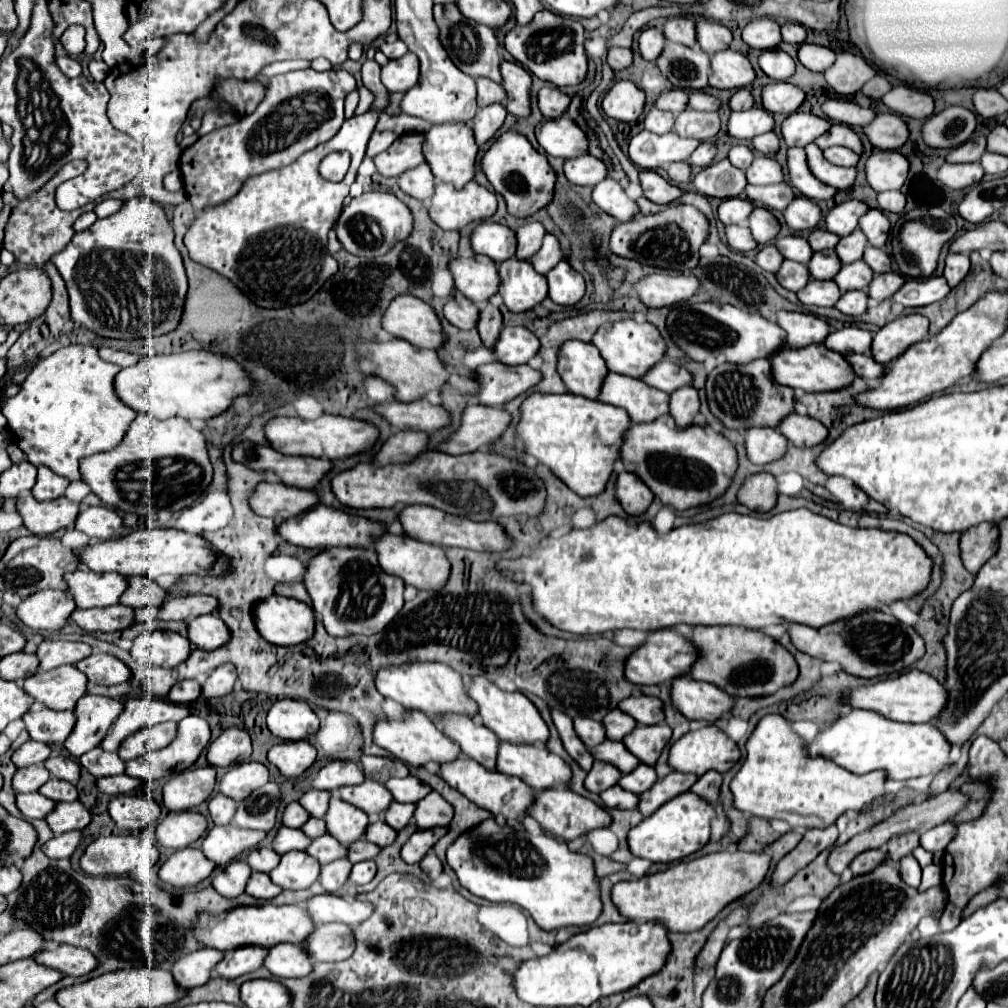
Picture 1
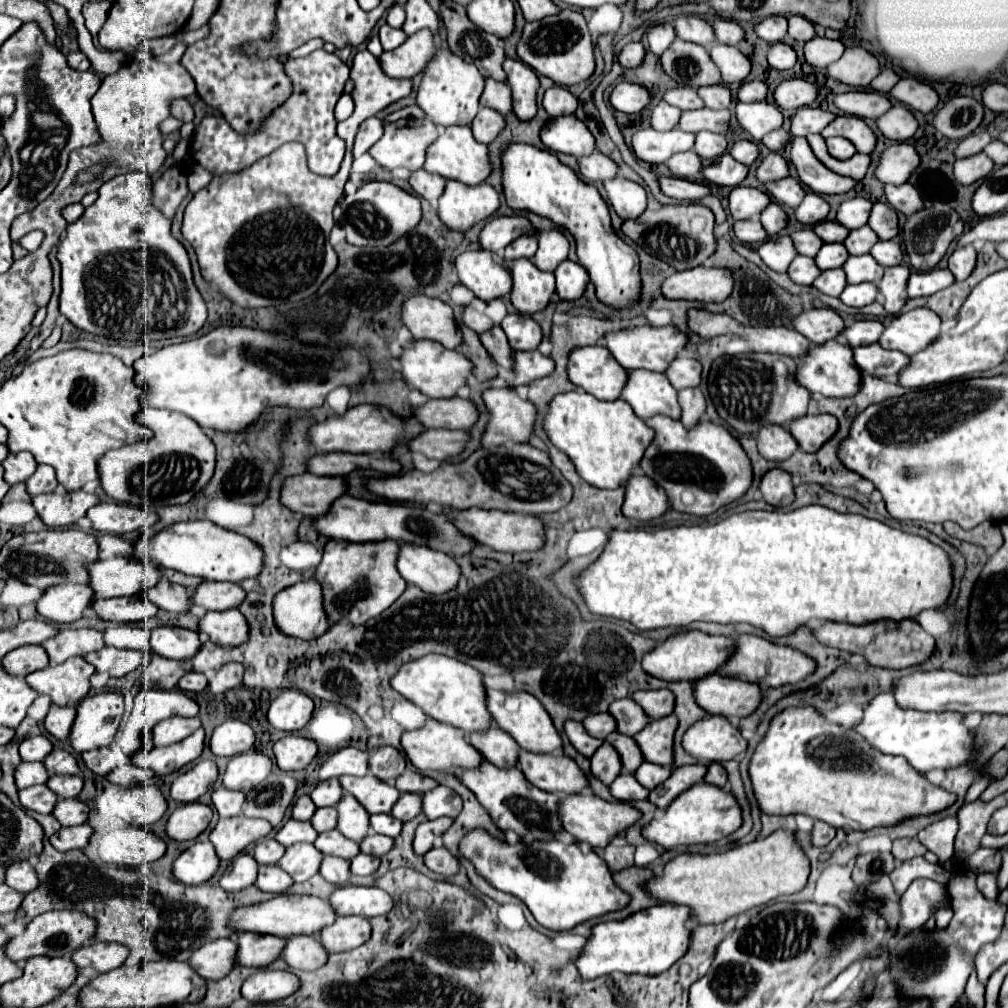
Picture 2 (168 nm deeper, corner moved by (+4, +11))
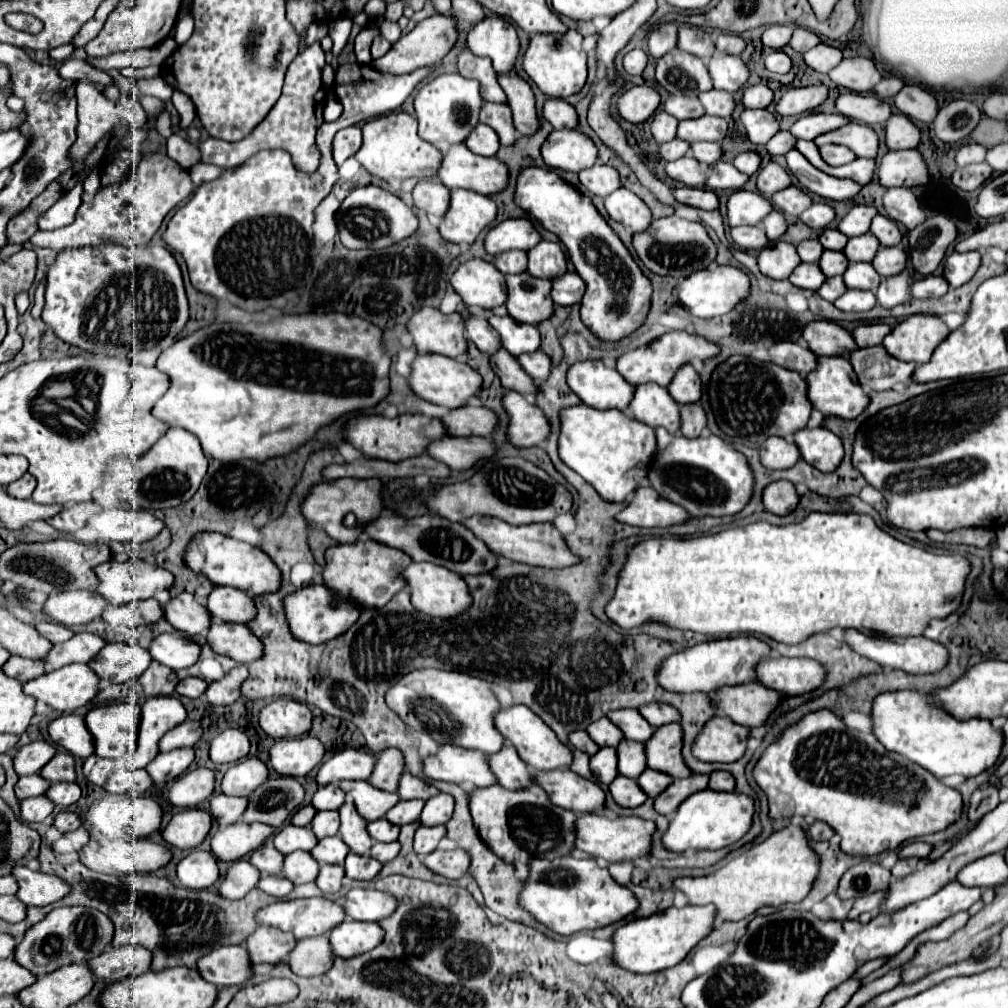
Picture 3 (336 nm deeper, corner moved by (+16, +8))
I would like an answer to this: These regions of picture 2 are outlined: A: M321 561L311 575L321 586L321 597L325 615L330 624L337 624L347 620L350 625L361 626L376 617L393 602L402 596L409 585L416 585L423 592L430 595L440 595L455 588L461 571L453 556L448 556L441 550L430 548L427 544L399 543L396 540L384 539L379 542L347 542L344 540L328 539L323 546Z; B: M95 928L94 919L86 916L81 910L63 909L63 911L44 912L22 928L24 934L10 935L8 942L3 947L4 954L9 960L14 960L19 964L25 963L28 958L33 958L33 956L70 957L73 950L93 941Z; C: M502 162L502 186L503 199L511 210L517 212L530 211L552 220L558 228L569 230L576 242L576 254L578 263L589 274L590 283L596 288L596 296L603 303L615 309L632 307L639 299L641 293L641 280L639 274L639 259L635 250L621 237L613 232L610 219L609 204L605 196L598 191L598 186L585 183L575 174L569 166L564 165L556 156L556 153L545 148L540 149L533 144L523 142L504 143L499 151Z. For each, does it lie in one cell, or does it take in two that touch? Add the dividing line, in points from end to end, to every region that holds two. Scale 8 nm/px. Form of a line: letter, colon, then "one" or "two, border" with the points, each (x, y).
A: two, border (400, 543), (396, 552), (396, 569), (409, 584)
B: one
C: one

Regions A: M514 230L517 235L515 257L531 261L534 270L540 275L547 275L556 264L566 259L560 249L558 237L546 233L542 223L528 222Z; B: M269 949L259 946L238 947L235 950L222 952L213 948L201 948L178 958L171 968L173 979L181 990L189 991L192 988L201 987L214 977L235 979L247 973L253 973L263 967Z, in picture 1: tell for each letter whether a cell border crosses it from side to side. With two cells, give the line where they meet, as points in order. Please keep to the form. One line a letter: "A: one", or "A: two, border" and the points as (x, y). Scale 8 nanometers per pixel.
A: two, border (546, 233), (543, 236), (539, 249), (530, 258), (531, 260)
B: two, border (225, 952), (214, 967), (213, 973), (215, 976)

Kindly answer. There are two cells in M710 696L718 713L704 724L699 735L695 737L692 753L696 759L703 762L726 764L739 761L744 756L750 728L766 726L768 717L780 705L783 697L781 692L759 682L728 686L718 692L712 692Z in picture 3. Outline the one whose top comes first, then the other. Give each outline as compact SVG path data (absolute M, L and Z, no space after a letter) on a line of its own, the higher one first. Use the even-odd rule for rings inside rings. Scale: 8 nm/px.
M759 682L728 686L710 696L719 714L749 728L766 726L783 697L781 692Z
M717 713L695 737L692 753L703 762L739 761L747 750L749 733L749 727L737 725L730 717Z

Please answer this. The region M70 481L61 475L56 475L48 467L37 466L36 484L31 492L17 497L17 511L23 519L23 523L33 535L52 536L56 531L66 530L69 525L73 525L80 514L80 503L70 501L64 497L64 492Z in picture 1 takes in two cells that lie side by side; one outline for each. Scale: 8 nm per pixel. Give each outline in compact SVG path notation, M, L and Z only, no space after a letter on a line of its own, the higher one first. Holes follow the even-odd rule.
M37 466L36 484L31 494L38 501L52 501L63 497L70 481L61 475L56 475L48 467Z
M31 492L17 497L17 511L23 523L33 535L52 536L56 531L66 530L80 514L80 503L59 497L52 501L38 501Z

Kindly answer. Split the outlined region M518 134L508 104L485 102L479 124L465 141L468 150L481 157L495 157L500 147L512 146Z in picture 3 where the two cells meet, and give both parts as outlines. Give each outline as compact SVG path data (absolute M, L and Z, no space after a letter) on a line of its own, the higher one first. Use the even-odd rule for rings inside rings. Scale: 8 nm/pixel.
M485 102L480 112L479 123L489 125L498 134L501 146L512 146L518 139L512 111L508 104Z
M479 123L465 141L468 150L481 157L495 157L500 150L498 134L489 125Z

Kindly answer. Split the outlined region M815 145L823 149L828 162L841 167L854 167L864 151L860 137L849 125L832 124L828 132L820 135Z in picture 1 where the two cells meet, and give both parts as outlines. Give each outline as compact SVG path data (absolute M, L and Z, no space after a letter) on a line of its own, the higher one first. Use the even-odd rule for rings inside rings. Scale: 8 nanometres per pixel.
M840 123L832 124L829 131L824 132L824 135L820 135L814 143L823 150L829 149L832 146L842 146L852 149L858 156L862 155L864 151L862 141L857 133L849 125Z
M842 146L829 147L829 149L823 150L823 155L828 162L841 167L854 167L860 159L860 156L852 149Z

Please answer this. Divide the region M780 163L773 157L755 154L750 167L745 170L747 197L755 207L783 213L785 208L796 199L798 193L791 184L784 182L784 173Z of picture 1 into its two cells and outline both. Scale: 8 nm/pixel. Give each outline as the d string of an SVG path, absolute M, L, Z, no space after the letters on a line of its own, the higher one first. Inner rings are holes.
M755 154L750 167L745 170L747 184L772 185L784 182L784 173L780 163L773 157Z
M787 182L772 185L747 184L744 192L744 197L752 201L755 207L779 211L780 213L783 213L797 196L795 188Z

